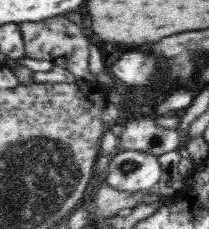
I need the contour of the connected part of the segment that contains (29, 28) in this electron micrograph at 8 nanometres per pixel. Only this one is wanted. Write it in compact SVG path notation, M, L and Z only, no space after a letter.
M52 16L38 22L21 22L17 24L24 40L25 57L32 60L48 60L73 74L75 81L97 84L97 77L90 71L89 34L82 32L80 25L68 21L64 16Z

